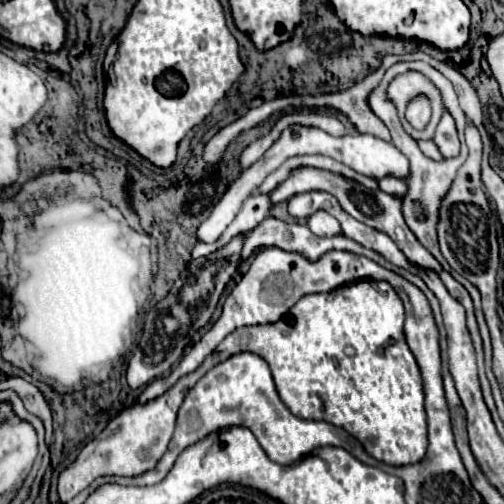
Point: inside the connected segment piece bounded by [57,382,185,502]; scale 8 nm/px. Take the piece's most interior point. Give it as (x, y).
(133, 442)

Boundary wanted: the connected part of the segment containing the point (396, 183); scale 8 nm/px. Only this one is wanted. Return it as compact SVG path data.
M387 176L387 178L379 180L379 188L389 192L389 194L395 194L397 198L403 198L403 194L407 194L407 184L399 178L393 178L393 176Z

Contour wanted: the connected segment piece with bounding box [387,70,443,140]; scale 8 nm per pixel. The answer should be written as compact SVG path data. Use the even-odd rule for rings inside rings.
M407 70L407 72L399 74L399 76L393 78L393 82L389 84L387 96L389 96L389 100L395 100L395 108L397 108L399 116L401 116L401 124L405 126L405 132L407 132L409 136L413 136L415 140L419 140L419 138L425 138L425 140L433 138L435 126L437 126L437 122L441 120L441 114L443 114L443 96L439 94L439 88L437 88L425 74L421 74L421 72L417 72L417 70ZM419 92L421 92L421 94L427 94L427 96L431 98L431 102L433 102L433 116L431 116L431 122L427 124L425 130L415 130L415 128L403 118L403 112L405 112L405 106L407 106L409 98L415 96L415 94L419 94Z

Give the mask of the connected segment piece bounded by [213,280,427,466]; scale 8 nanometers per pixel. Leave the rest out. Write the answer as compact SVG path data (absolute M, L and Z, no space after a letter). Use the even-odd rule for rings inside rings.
M357 280L357 282L351 282L351 284L345 284L345 286L339 286L331 292L323 292L323 294L307 294L303 296L281 320L265 326L245 326L245 328L237 328L235 332L231 332L219 346L217 350L213 352L213 356L221 362L225 358L229 358L231 354L237 354L239 350L249 350L249 352L255 352L257 356L261 356L269 368L271 368L271 374L273 374L273 380L275 380L275 386L277 386L277 392L281 396L281 400L285 402L285 406L299 418L305 418L305 420L325 420L325 422L331 422L339 428L345 428L351 436L355 436L361 446L367 450L367 454L371 454L373 458L377 458L379 462L385 462L385 464L391 464L391 466L405 466L405 464L415 464L423 458L425 450L427 450L427 420L425 420L425 408L423 408L423 384L421 384L421 374L419 374L419 368L415 364L415 358L405 342L405 336L403 336L403 302L401 298L395 294L393 286L389 282L377 282L377 280Z

